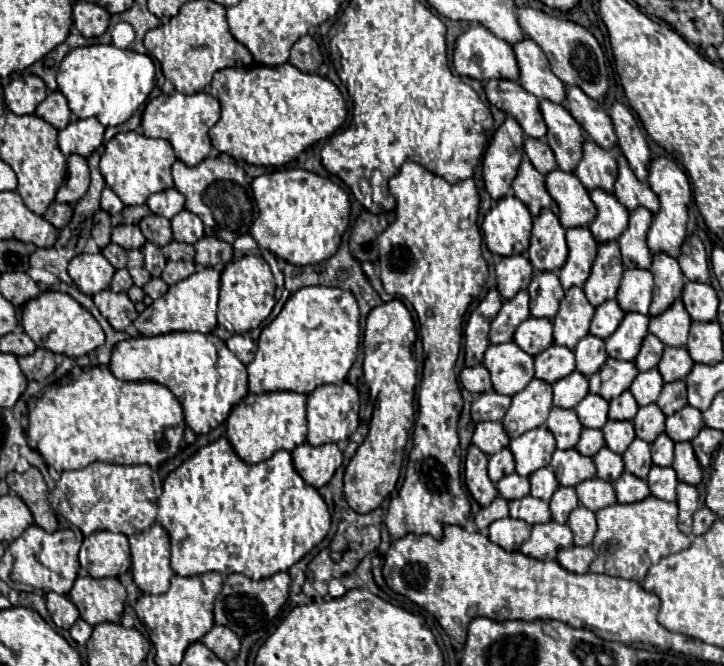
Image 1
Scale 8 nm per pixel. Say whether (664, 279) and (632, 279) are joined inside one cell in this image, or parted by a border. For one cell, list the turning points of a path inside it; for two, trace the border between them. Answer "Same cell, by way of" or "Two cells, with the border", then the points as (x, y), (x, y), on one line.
Two cells, with the border (648, 315), (654, 290), (654, 276), (650, 270)

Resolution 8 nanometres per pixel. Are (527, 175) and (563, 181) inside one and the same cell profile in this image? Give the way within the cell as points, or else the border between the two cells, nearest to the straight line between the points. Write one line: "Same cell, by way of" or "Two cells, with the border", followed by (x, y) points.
Two cells, with the border (546, 176), (546, 187), (550, 192), (551, 198), (557, 203), (558, 211), (560, 212), (558, 215)

